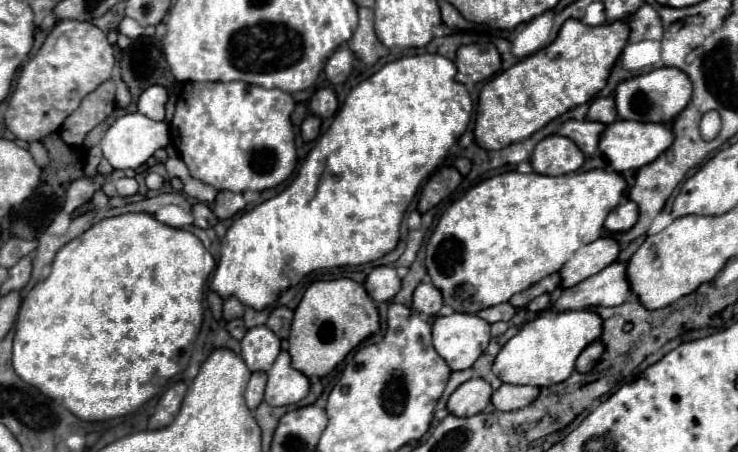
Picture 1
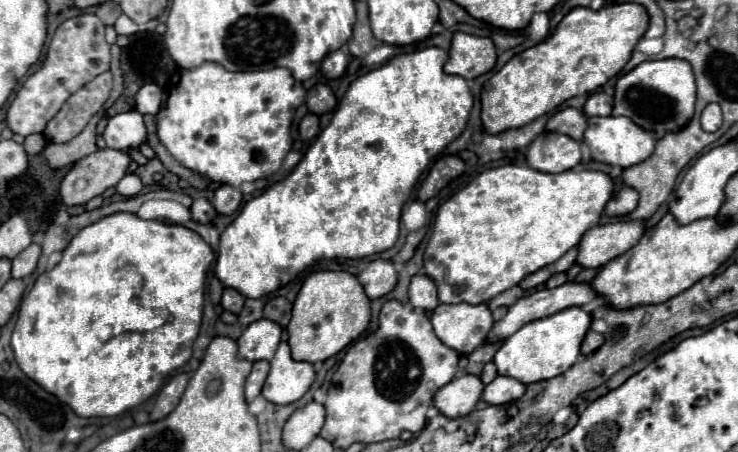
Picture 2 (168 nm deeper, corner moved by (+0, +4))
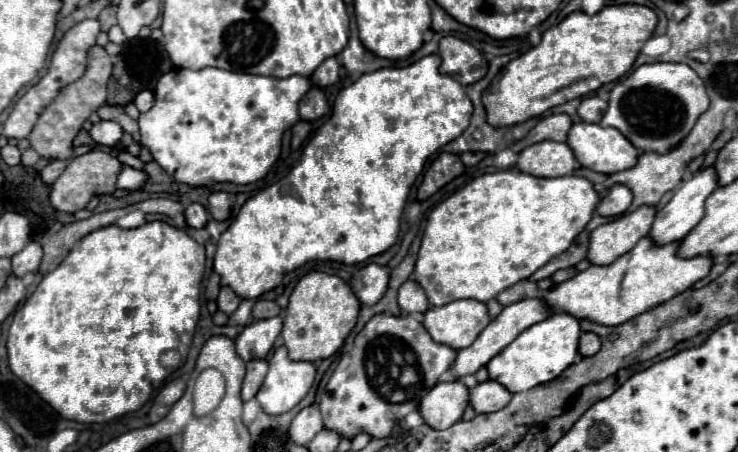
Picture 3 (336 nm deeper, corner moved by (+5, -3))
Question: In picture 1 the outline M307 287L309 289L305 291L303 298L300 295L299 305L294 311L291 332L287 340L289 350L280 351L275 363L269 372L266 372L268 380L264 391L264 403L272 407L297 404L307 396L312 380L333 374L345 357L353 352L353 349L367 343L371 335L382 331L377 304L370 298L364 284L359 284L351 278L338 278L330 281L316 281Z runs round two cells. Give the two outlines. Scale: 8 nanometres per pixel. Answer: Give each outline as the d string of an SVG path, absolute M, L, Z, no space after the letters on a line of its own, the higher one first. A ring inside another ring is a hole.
M338 278L330 281L316 281L307 287L309 289L305 291L303 298L300 295L298 299L300 302L294 311L291 332L287 341L293 368L305 377L314 380L333 374L345 357L353 352L353 349L367 343L371 335L378 334L382 329L377 304L370 298L364 284L359 284L351 278Z
M288 351L279 352L269 372L264 391L264 403L272 407L297 404L310 391L312 379L305 377L292 366Z

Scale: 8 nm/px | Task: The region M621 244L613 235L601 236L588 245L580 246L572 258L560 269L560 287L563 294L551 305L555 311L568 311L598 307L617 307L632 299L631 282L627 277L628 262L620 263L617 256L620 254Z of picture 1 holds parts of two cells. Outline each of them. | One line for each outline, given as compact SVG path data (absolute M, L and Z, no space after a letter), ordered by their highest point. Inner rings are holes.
M613 235L601 236L588 245L580 246L572 258L560 269L560 287L571 289L585 281L588 277L596 275L617 260L621 244Z
M614 261L596 275L581 281L579 285L564 289L550 309L568 311L623 305L634 297L627 277L627 267L628 262Z

